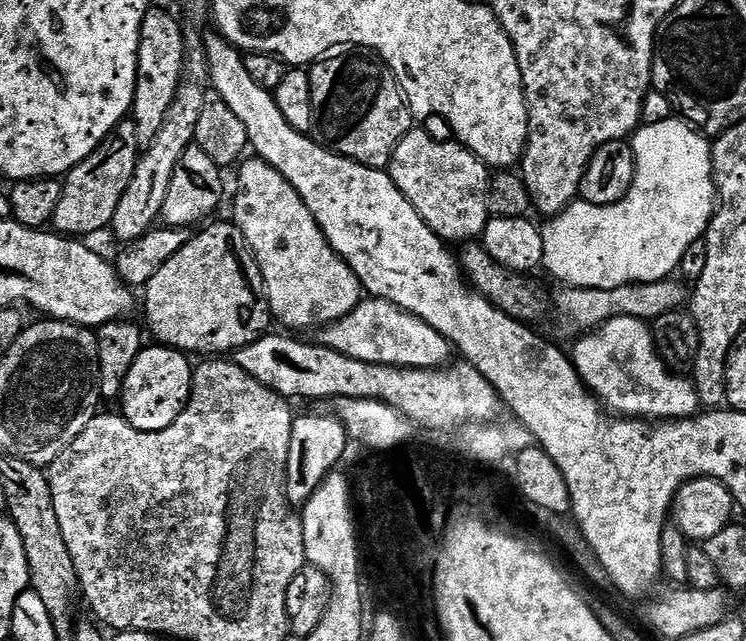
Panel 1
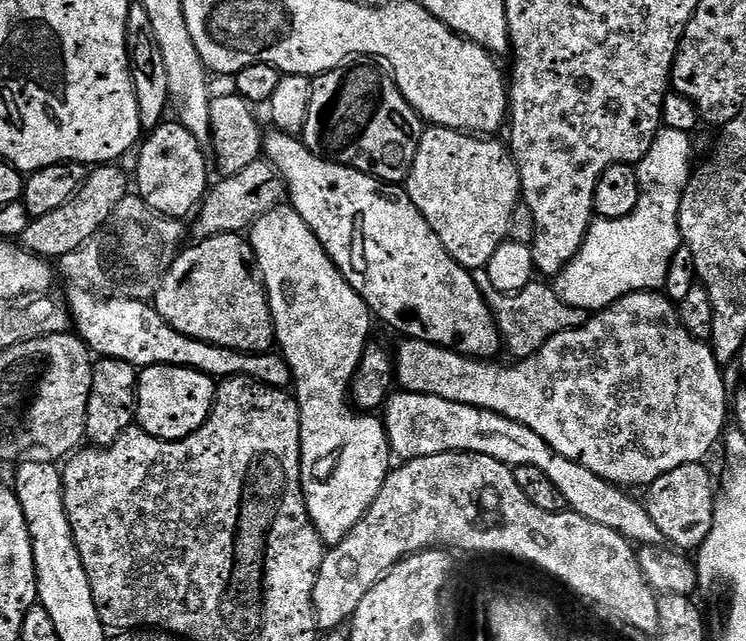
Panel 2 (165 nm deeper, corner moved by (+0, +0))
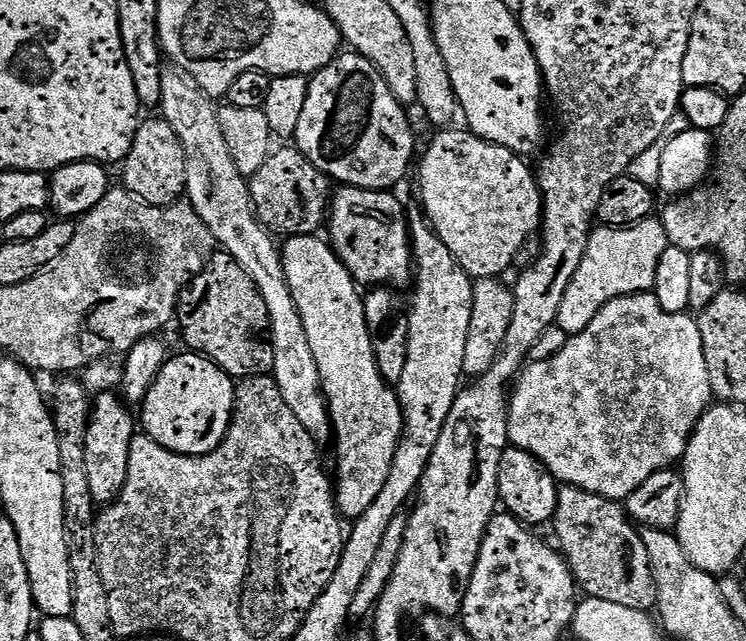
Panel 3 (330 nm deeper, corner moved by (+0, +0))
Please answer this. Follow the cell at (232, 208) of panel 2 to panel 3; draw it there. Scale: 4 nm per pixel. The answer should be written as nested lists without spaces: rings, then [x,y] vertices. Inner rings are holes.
[[[295,146],[277,147],[272,155],[266,158],[262,170],[258,170],[258,174],[254,174],[248,180],[248,193],[252,196],[252,207],[256,210],[257,218],[269,232],[280,238],[310,236],[319,233],[321,231],[319,228],[323,224],[325,227],[330,216],[330,191],[328,192],[328,187],[330,187],[328,177],[319,172],[308,161],[306,154],[302,154],[300,149]]]

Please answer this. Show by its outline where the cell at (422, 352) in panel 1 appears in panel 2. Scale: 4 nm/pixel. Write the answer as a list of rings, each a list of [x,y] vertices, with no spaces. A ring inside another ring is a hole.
[[[653,290],[651,292],[632,292],[629,296],[623,296],[618,302],[595,313],[580,328],[567,329],[558,333],[557,336],[550,337],[533,356],[521,359],[519,362],[512,362],[509,368],[504,364],[496,364],[500,362],[463,356],[460,352],[454,352],[450,348],[440,348],[437,344],[428,344],[424,340],[404,338],[401,339],[400,349],[395,349],[394,352],[394,376],[403,391],[436,395],[438,398],[449,399],[450,402],[493,411],[494,414],[521,423],[522,426],[534,430],[542,438],[542,441],[548,443],[562,458],[584,466],[586,470],[593,471],[594,474],[608,480],[612,485],[641,484],[641,486],[647,486],[653,484],[662,474],[666,474],[670,470],[678,470],[678,466],[707,461],[708,451],[715,444],[717,447],[721,443],[726,425],[730,420],[730,392],[728,396],[727,390],[724,389],[724,376],[720,373],[723,372],[722,365],[716,361],[711,347],[705,341],[695,340],[681,326],[677,305],[673,301],[671,304],[666,297],[660,295],[664,294]]]

